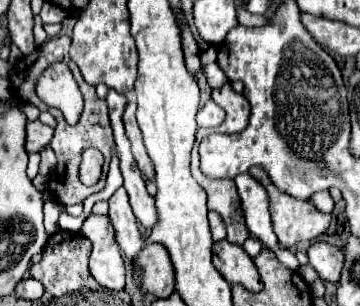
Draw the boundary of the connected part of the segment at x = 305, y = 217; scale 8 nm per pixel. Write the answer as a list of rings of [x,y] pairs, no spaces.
[[[249,168],[249,176],[253,176],[255,180],[261,182],[261,186],[267,190],[269,194],[269,212],[271,212],[271,220],[273,220],[273,230],[279,238],[279,244],[283,248],[291,248],[297,242],[311,242],[315,240],[319,234],[323,234],[331,222],[331,214],[323,214],[319,212],[311,200],[297,200],[285,192],[281,192],[279,188],[275,188],[275,184],[271,182],[271,178],[267,176],[265,168]]]

